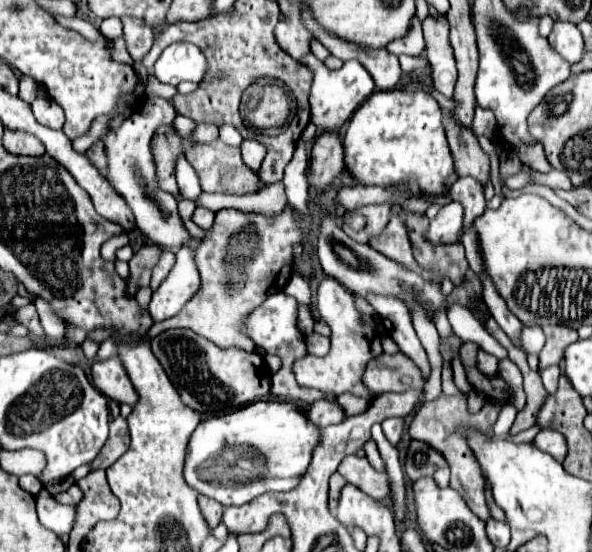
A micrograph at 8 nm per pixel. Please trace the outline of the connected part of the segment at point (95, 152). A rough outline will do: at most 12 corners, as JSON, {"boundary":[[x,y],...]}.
{"boundary":[[103,142],[91,146],[85,154],[105,174]]}

